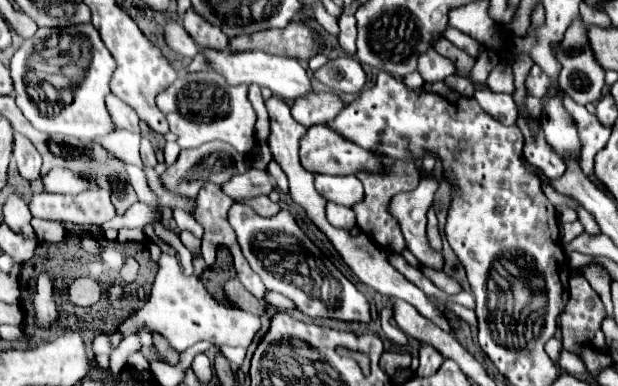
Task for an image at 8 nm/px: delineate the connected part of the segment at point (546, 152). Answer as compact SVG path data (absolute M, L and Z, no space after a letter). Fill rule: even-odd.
M524 114L518 116L518 126L522 128L522 134L526 136L526 144L524 144L524 156L526 156L526 160L528 160L532 166L540 168L550 180L562 176L562 172L564 172L564 162L562 162L562 158L560 158L558 154L554 154L552 148L544 142L542 132L540 132L536 138L532 138L532 134L530 134L530 130L528 130L528 124L526 124L526 120L524 120Z

